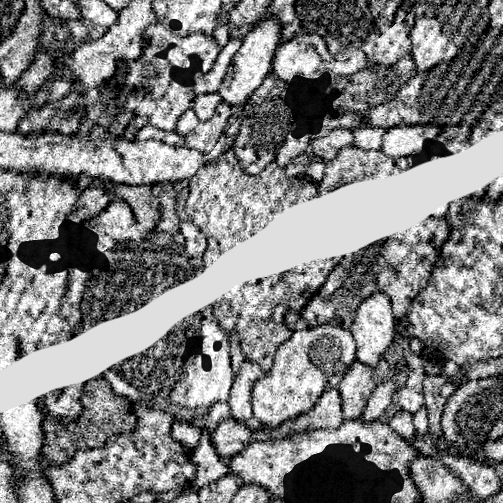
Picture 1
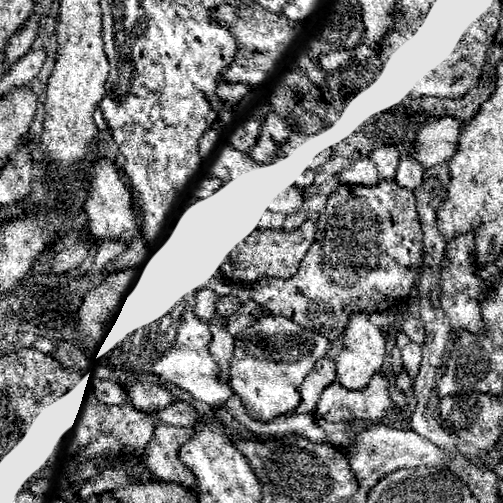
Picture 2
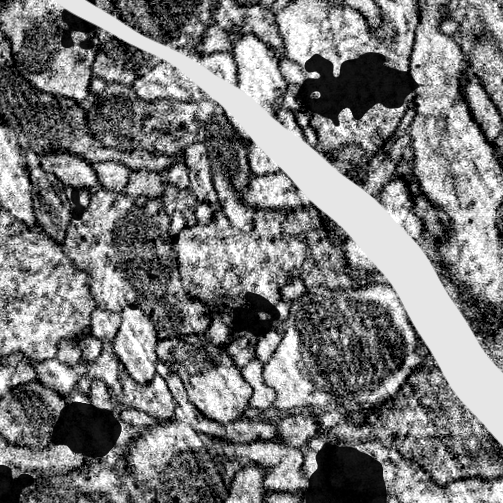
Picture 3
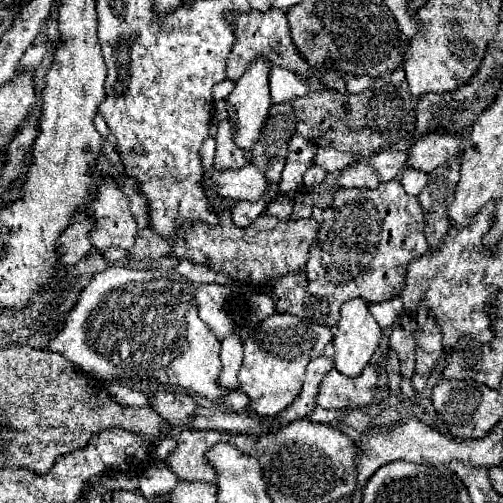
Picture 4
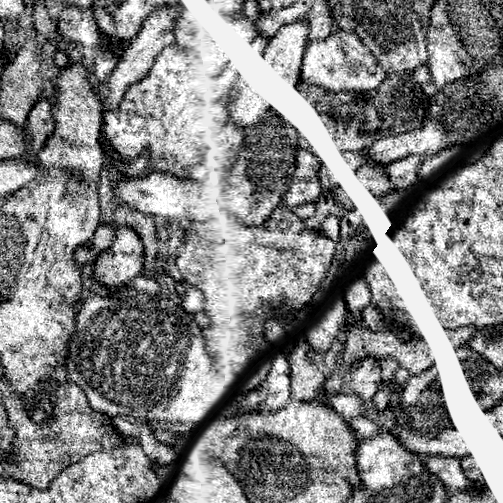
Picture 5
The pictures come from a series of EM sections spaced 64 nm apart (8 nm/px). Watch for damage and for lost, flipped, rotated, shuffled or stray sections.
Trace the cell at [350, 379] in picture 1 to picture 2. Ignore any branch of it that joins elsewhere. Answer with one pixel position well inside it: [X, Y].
[338, 406]

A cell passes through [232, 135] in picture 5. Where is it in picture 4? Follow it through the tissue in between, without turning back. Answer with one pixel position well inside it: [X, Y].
[228, 158]

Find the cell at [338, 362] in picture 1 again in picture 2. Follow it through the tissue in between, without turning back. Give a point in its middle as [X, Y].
[275, 352]

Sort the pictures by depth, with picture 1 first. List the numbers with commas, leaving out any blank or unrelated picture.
1, 5, 3, 4, 2

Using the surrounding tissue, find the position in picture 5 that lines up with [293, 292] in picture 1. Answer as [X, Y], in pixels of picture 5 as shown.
[281, 305]

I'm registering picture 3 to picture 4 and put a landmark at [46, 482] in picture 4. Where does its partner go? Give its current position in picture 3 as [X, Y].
[439, 500]

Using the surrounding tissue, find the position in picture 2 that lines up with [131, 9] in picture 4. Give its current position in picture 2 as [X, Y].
[133, 6]

